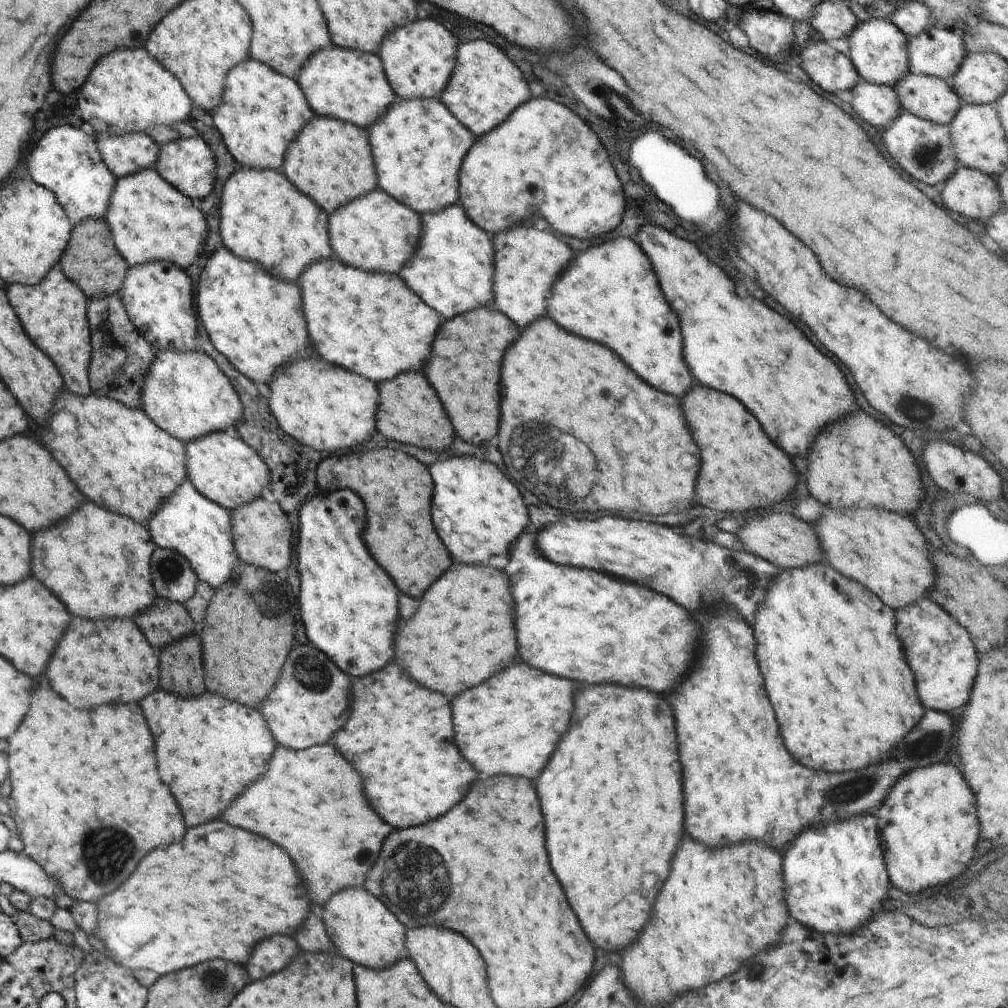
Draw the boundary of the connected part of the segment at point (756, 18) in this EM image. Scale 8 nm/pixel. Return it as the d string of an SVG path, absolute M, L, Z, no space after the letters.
M744 9L738 18L740 28L746 32L750 46L772 62L782 62L790 52L796 52L793 47L793 21L784 14L772 10Z

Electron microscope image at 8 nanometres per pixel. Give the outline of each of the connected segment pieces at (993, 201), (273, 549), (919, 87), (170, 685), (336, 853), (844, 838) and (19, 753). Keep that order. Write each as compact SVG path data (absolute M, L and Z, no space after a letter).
M959 162L952 178L948 178L939 189L940 194L942 194L942 202L946 208L950 208L950 210L954 210L966 218L982 220L984 224L992 218L992 214L996 214L1004 205L994 176L984 174L976 168L963 166Z
M259 497L248 506L240 506L229 513L233 523L232 544L240 561L274 573L288 569L292 562L292 528L277 502L267 502Z
M908 72L893 89L903 111L940 125L950 125L962 103L948 82L926 74Z
M198 630L157 650L159 688L179 696L201 696L204 684L201 639Z
M331 743L315 745L308 750L282 750L276 748L272 754L268 772L254 784L242 790L244 794L234 802L234 808L226 810L226 822L248 832L254 832L272 844L284 848L294 864L310 876L314 876L310 886L306 886L306 894L312 907L320 910L332 894L342 888L356 886L364 888L363 884L370 874L372 867L377 863L382 843L390 835L392 826L384 824L384 820L368 806L366 796L362 792L362 778L354 772L352 764L334 750Z
M873 814L807 827L782 851L782 856L789 915L794 922L816 932L838 935L856 932L888 898L890 880Z
M36 678L36 682L40 682L36 686L40 708L32 708L28 722L24 722L26 728L8 738L12 746L12 794L5 801L24 843L23 853L60 884L62 893L74 901L96 903L118 890L150 850L180 840L186 832L184 818L158 776L154 738L138 704L76 710L50 690L46 678Z

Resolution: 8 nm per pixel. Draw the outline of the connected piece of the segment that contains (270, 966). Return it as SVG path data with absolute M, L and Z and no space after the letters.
M294 935L272 936L256 946L250 962L246 964L246 970L250 972L252 980L262 980L264 976L282 970L296 956L298 950L300 949Z

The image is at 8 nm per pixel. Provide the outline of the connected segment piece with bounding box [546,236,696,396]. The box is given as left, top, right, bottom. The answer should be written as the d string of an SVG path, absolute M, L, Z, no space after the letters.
M620 236L574 256L552 284L547 314L565 330L614 350L651 386L682 396L696 380L684 364L680 322L660 292L652 264L642 254L638 244Z

